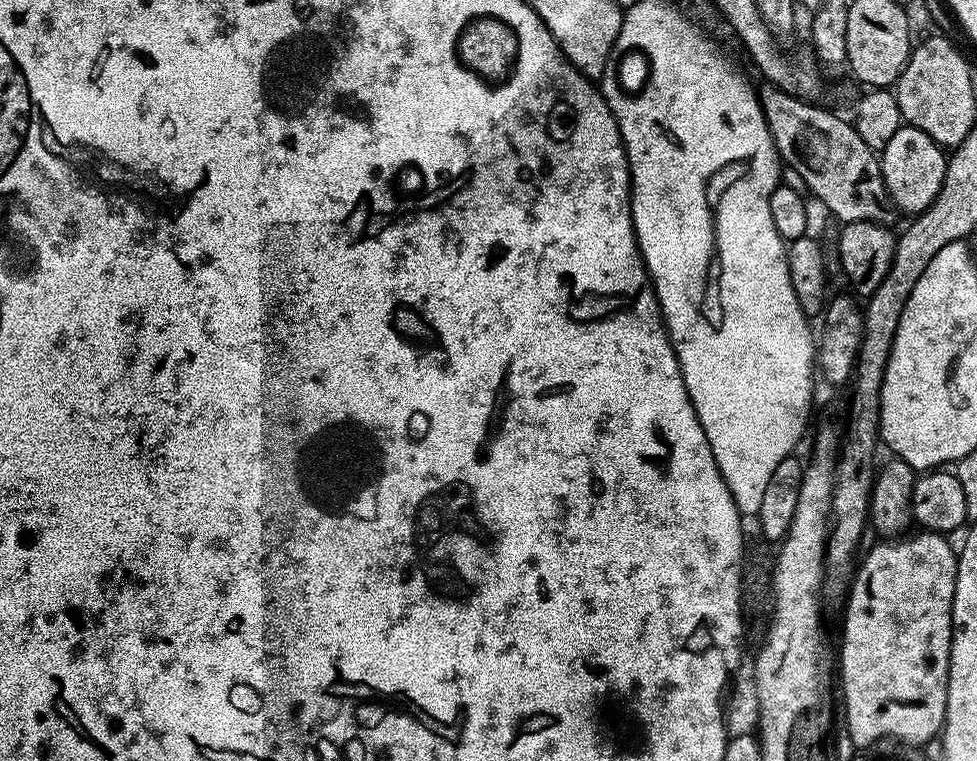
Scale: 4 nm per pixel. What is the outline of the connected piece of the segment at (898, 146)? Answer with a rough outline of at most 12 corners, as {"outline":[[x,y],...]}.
{"outline":[[901,126],[879,153],[899,211],[919,214],[944,184],[945,149]]}

